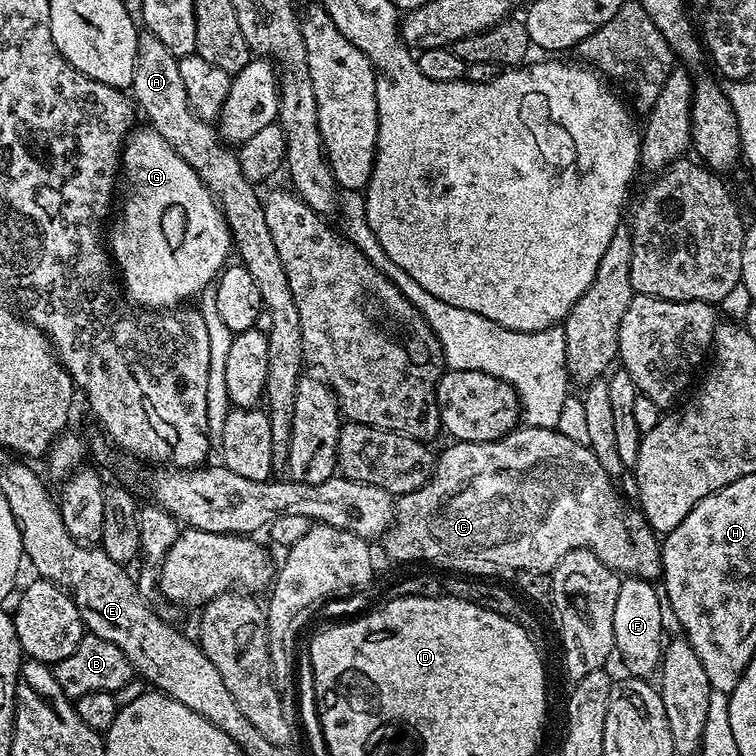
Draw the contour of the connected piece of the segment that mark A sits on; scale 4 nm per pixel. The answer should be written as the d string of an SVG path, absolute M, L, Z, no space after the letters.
M141 31L134 58L130 96L142 116L148 119L145 121L155 132L162 134L162 138L166 138L166 142L179 154L182 162L186 162L186 166L190 166L190 170L198 174L198 178L223 210L228 228L232 231L235 255L240 255L237 256L239 263L250 270L250 278L254 278L258 285L258 294L262 294L263 311L271 315L271 329L266 342L268 369L264 400L270 422L272 466L273 469L284 470L288 467L294 394L298 392L298 382L306 368L302 350L302 321L298 318L298 306L294 306L294 294L290 294L290 282L286 282L282 258L278 258L274 238L270 238L270 226L266 226L262 196L256 193L259 191L242 174L239 155L221 141L219 131L209 121L203 120L188 105L186 86L182 86L182 74L178 71L179 65L177 56L169 48L162 46L162 42L158 42L152 32Z

